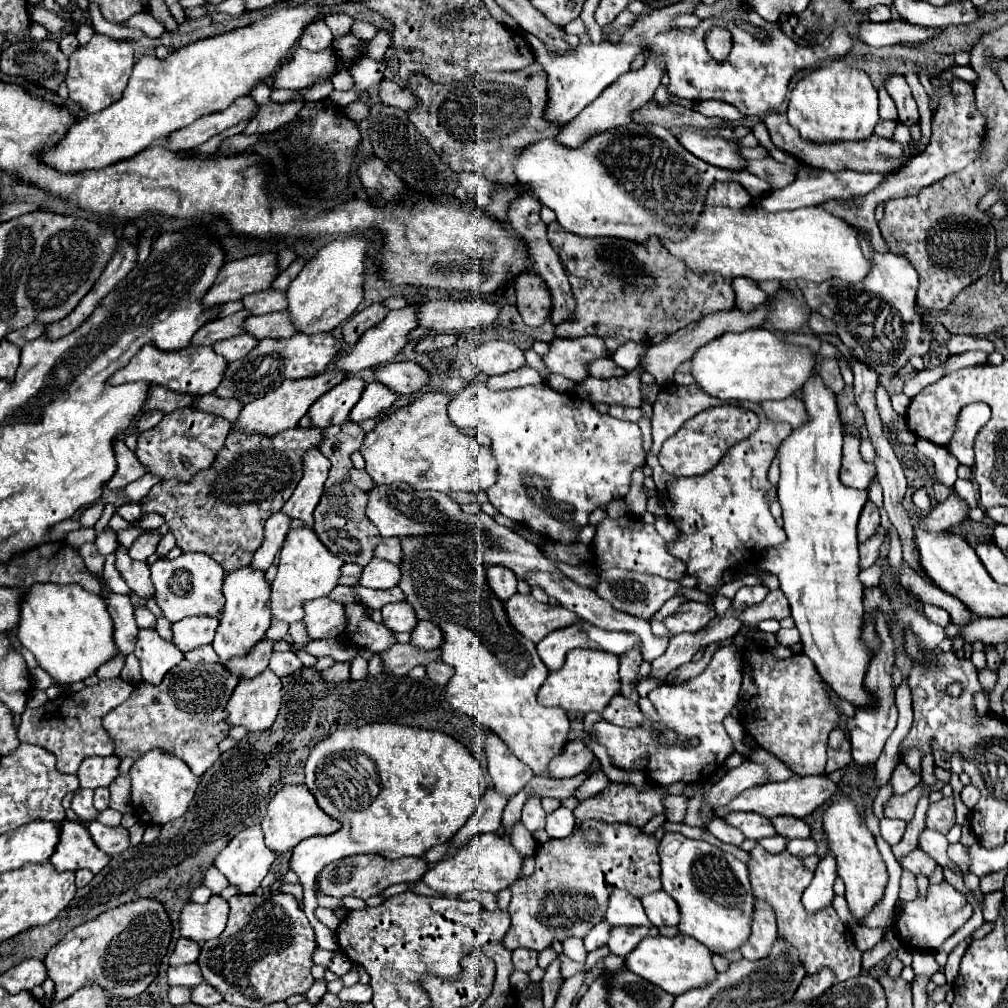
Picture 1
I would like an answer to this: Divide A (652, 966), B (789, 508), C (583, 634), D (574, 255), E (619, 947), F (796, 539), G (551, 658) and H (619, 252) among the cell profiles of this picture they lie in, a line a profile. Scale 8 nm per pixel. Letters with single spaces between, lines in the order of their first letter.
A
B F
C G
D H
E

